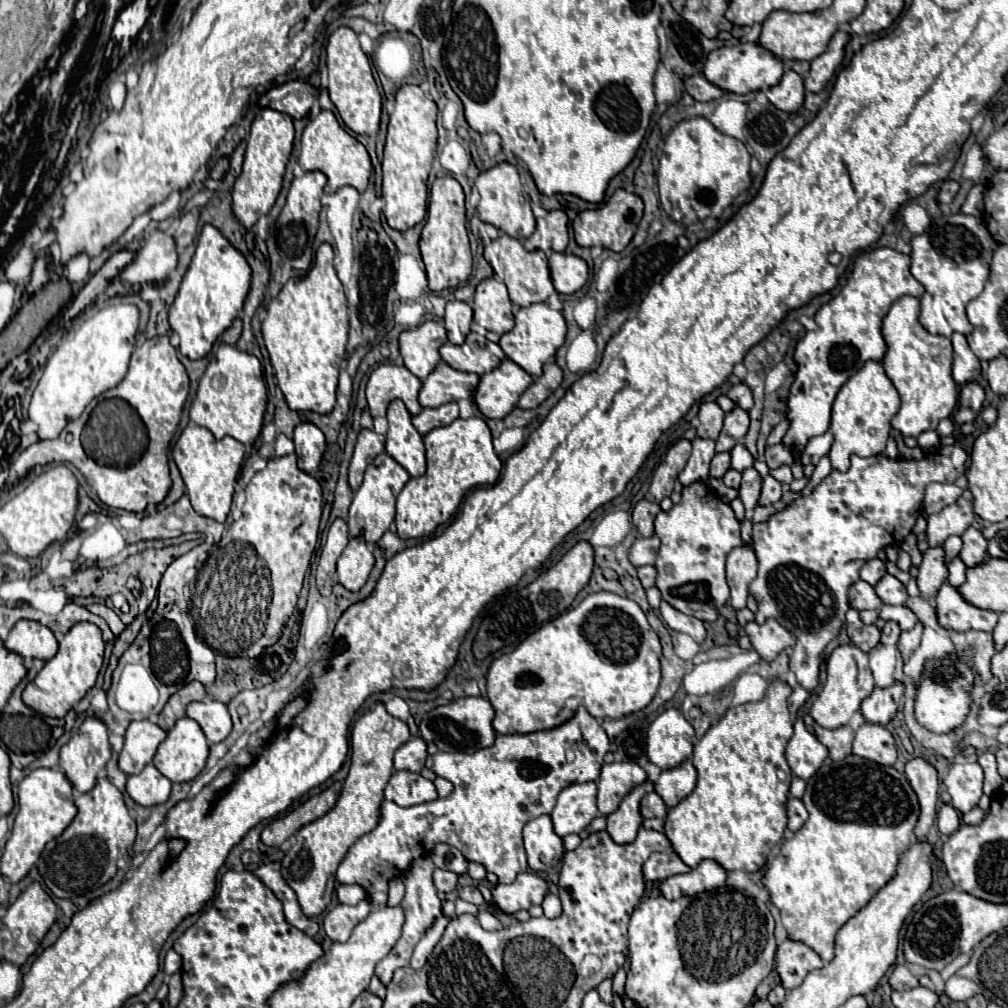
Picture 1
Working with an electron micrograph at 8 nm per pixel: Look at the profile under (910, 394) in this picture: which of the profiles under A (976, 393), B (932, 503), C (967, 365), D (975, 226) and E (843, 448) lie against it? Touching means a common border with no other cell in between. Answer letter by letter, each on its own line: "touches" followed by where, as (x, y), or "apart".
A: touches (958, 395)
B: apart
C: touches (952, 363)
D: touches (924, 327)
E: touches (896, 392)

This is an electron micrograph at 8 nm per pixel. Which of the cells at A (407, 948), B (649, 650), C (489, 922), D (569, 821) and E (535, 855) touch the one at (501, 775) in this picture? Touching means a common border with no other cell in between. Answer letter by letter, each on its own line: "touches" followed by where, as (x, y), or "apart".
A: touches (412, 861)
B: touches (555, 726)
C: apart
D: touches (567, 786)
E: touches (522, 836)

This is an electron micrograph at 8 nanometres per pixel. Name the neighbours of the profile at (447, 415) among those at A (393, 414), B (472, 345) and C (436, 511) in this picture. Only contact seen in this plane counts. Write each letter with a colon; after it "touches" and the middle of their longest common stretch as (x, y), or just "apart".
A: touches (414, 427)
B: apart
C: touches (441, 426)

